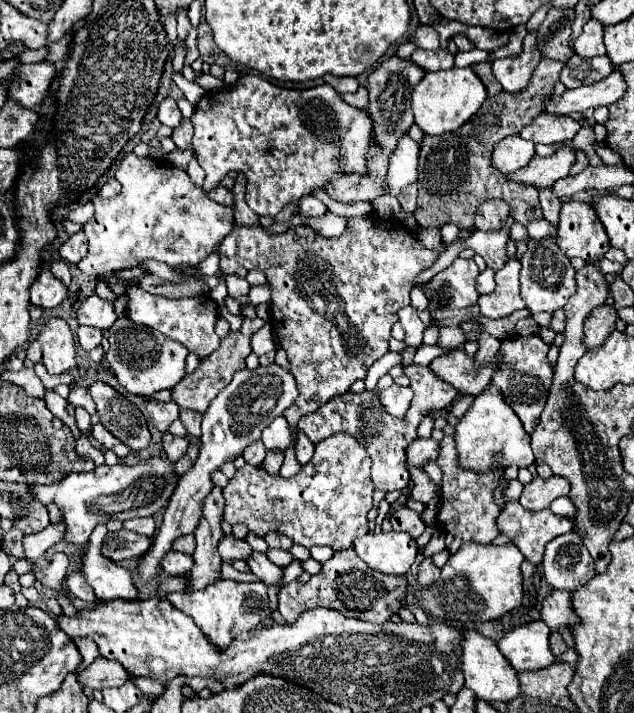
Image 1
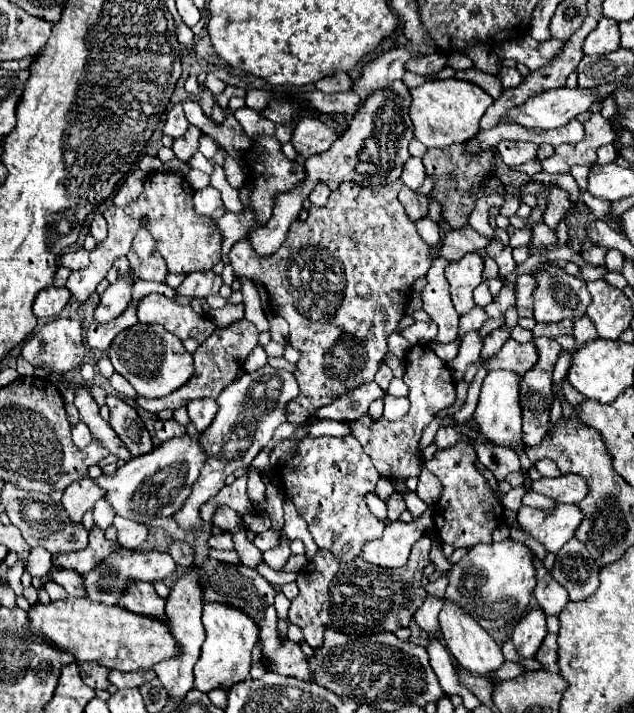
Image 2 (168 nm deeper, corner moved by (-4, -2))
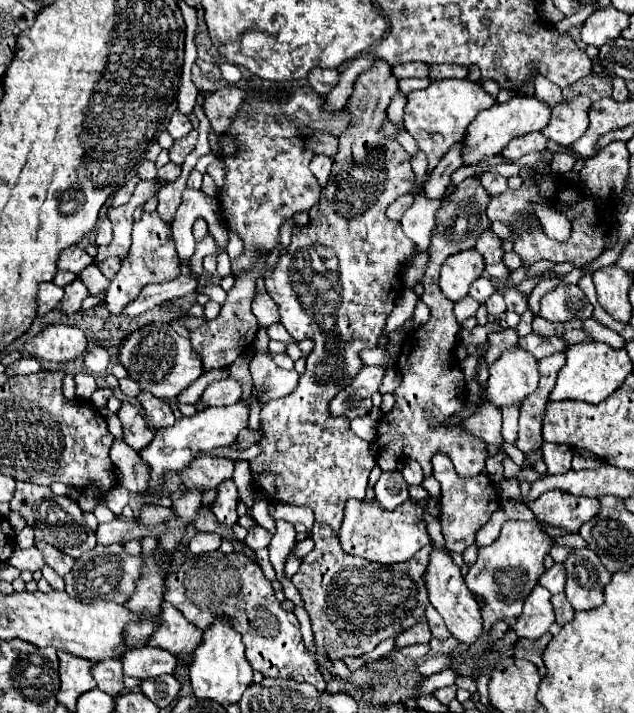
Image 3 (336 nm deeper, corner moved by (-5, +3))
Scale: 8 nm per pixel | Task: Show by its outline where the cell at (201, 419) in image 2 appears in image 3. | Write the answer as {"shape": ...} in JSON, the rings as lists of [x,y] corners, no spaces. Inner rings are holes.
{"shape":[[[224,378],[208,384],[204,394],[200,396],[200,402],[204,406],[230,406],[240,402],[240,396],[242,396],[240,384],[232,378]]]}

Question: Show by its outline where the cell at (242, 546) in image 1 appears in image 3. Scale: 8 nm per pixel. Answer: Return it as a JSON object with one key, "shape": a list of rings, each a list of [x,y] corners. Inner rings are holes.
{"shape":[[[198,532],[198,534],[190,540],[188,548],[192,550],[192,554],[204,554],[204,552],[214,552],[214,550],[218,550],[218,548],[220,548],[220,542],[222,542],[222,538],[220,538],[218,534]]]}

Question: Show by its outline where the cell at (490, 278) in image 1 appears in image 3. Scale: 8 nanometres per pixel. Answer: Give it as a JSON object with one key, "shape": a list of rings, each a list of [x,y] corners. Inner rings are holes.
{"shape":[[[480,276],[474,284],[472,284],[472,290],[468,292],[474,300],[478,300],[480,304],[484,302],[484,300],[488,300],[488,296],[492,296],[496,290],[494,290],[494,286],[492,286],[492,282],[486,278],[486,276]]]}

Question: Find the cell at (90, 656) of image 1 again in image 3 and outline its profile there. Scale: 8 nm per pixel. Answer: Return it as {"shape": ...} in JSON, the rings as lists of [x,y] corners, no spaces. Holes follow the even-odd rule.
{"shape":[[[102,660],[92,668],[92,676],[100,690],[110,696],[118,696],[124,688],[122,684],[122,662],[120,660]]]}

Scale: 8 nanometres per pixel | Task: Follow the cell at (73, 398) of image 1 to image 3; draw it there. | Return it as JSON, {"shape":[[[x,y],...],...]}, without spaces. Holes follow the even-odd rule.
{"shape":[[[98,388],[98,390],[92,394],[92,398],[90,398],[90,400],[94,402],[94,406],[96,406],[96,408],[104,408],[110,396],[112,396],[112,390],[110,390],[110,388]]]}

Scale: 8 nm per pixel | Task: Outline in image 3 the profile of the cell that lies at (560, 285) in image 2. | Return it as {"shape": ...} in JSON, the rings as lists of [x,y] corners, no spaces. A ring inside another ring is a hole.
{"shape":[[[560,284],[540,300],[540,316],[550,322],[568,322],[572,318],[592,318],[594,306],[578,284]]]}

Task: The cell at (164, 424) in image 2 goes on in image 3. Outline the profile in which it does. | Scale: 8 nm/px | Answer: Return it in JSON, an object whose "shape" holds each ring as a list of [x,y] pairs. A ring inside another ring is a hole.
{"shape":[[[142,392],[142,396],[140,396],[140,404],[144,406],[144,410],[146,410],[146,418],[148,418],[148,424],[150,424],[152,428],[160,430],[160,428],[172,426],[172,424],[176,422],[176,418],[174,418],[174,414],[172,414],[172,408],[170,408],[164,400],[154,398],[152,394]]]}

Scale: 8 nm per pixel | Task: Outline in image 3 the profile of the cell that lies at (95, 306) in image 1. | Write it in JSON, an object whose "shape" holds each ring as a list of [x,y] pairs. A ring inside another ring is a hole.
{"shape":[[[156,212],[142,214],[142,220],[134,222],[130,252],[122,260],[122,268],[116,274],[116,278],[110,282],[104,304],[110,314],[120,314],[120,308],[126,308],[126,304],[138,296],[138,292],[144,284],[174,280],[176,276],[180,276],[180,260],[174,250],[174,242],[170,240],[168,224],[164,220],[160,220]]]}

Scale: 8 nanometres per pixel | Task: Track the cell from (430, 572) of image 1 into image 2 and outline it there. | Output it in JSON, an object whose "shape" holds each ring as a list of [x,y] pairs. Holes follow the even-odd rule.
{"shape":[[[429,595],[429,597],[425,599],[425,603],[421,605],[421,609],[415,613],[415,621],[417,621],[419,629],[421,629],[423,633],[427,633],[429,637],[435,635],[435,633],[439,631],[437,615],[439,615],[441,607],[443,607],[443,601],[437,599],[437,597],[431,597],[431,595]]]}

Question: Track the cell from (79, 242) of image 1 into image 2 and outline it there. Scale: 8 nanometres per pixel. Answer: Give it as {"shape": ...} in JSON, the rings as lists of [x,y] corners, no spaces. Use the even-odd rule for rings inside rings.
{"shape":[[[83,247],[79,249],[73,249],[73,251],[67,251],[63,257],[61,257],[61,265],[71,269],[71,271],[77,271],[77,269],[83,269],[89,265],[89,251],[85,251]]]}

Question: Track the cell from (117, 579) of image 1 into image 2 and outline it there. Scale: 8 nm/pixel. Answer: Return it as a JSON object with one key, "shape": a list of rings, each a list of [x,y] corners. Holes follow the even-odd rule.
{"shape":[[[151,583],[129,585],[129,589],[121,595],[119,605],[133,613],[139,613],[139,615],[145,615],[145,617],[151,617],[169,625],[167,613],[165,613],[165,601],[155,593]]]}

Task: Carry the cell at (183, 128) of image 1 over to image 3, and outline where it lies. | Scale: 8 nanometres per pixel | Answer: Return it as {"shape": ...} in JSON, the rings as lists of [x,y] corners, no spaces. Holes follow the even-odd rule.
{"shape":[[[192,130],[192,132],[188,132],[184,138],[176,140],[174,146],[170,148],[170,160],[172,160],[174,164],[182,164],[184,158],[194,150],[196,140],[198,140],[198,132],[196,132],[196,130]]]}

